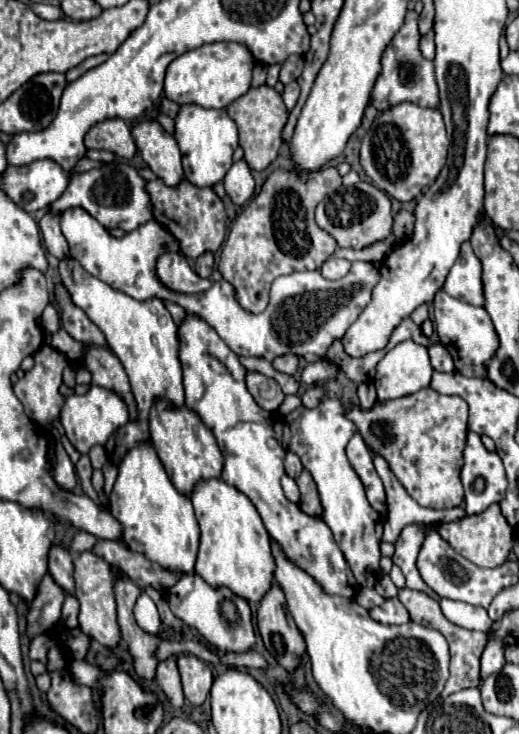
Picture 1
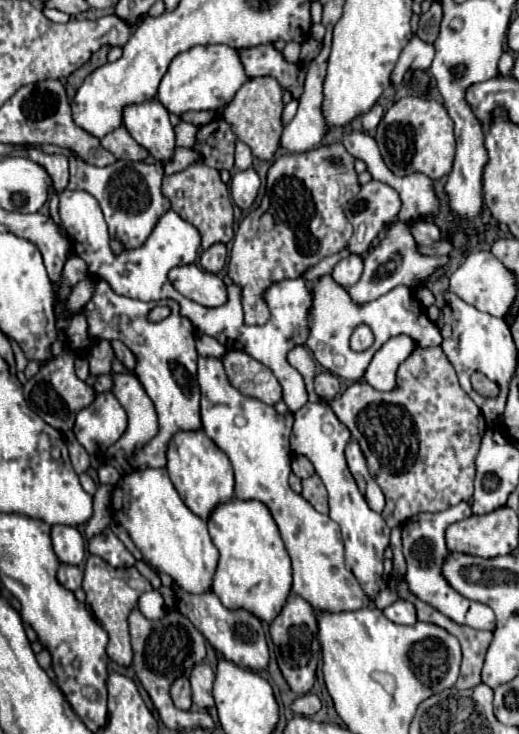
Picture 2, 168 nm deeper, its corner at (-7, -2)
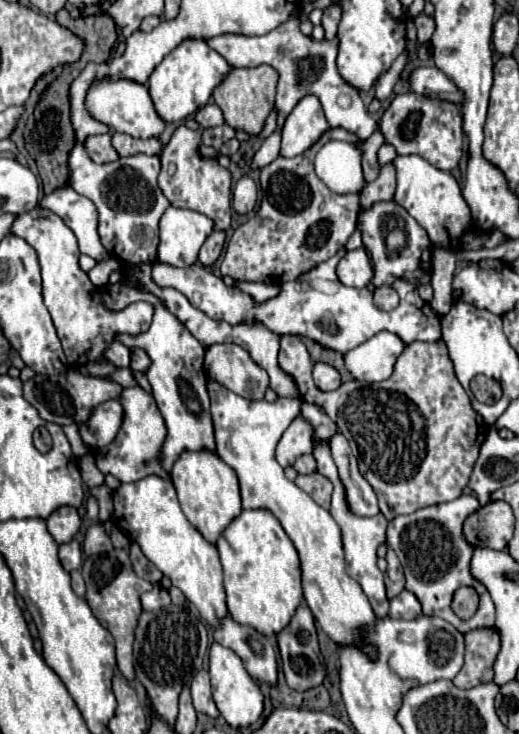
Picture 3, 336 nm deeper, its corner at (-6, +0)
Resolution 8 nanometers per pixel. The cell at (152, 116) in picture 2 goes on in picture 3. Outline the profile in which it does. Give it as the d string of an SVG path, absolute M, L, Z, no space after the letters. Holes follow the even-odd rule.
M110 79L94 81L94 85L90 87L90 93L86 95L86 107L90 109L90 115L94 119L106 123L114 131L128 133L136 139L160 137L166 127L166 123L154 109L148 87L132 83L132 81L110 81Z

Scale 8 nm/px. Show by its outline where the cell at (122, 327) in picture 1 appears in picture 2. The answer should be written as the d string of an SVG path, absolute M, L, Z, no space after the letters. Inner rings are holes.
M103 279L97 281L95 293L91 301L83 307L83 313L89 323L89 335L95 339L119 339L123 341L137 357L135 375L141 381L143 389L151 397L157 415L159 415L159 433L133 455L131 463L135 469L155 467L161 469L167 463L167 443L171 435L179 431L199 431L201 415L199 415L199 383L197 383L197 349L195 349L195 327L187 317L181 317L177 301L165 299L161 303L145 303L139 299L129 299L117 295ZM155 305L167 305L171 315L159 323L151 323L147 319L149 309ZM111 307L111 315L107 315Z

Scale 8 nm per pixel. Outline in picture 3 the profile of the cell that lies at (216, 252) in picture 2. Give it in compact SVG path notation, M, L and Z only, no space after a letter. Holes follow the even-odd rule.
M212 231L208 235L208 239L204 241L202 249L200 249L200 263L202 265L214 265L214 261L220 257L224 247L224 233L222 231Z

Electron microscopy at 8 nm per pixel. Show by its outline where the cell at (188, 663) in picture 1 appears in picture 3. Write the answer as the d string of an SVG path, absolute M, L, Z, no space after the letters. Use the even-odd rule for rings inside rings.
M198 671L192 679L192 701L194 701L194 709L196 711L202 711L210 717L216 717L218 715L218 709L214 705L214 699L212 699L212 693L210 693L210 677L208 677L208 671Z

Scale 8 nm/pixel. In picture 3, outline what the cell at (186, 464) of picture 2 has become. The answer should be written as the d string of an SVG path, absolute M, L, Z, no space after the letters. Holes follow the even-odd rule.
M208 449L184 451L176 459L170 471L170 477L176 487L178 501L184 515L210 543L214 543L218 539L218 533L222 533L222 529L242 511L238 477L234 469L228 467L214 451L208 451Z

